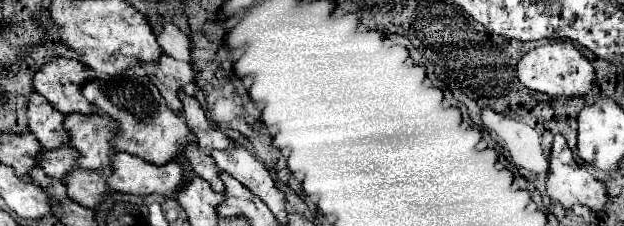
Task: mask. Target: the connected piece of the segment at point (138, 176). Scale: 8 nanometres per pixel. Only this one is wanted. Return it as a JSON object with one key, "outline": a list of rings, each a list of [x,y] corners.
{"outline":[[[117,152],[113,154],[113,172],[107,180],[111,190],[131,194],[161,194],[173,196],[183,184],[183,170],[179,164],[149,164],[139,156]]]}

